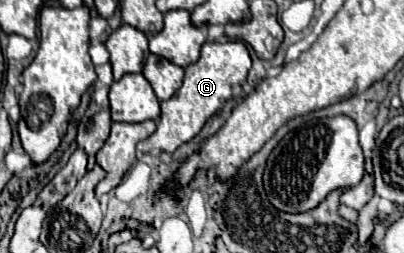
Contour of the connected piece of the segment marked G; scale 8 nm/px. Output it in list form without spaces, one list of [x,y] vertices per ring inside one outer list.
[[[229,40],[225,44],[219,42],[205,42],[201,48],[201,56],[195,64],[185,68],[183,86],[165,102],[161,102],[161,116],[157,122],[157,130],[137,144],[137,150],[147,154],[155,148],[163,152],[175,152],[181,144],[189,142],[203,124],[231,98],[231,88],[243,84],[247,72],[251,68],[251,56],[243,42]]]

